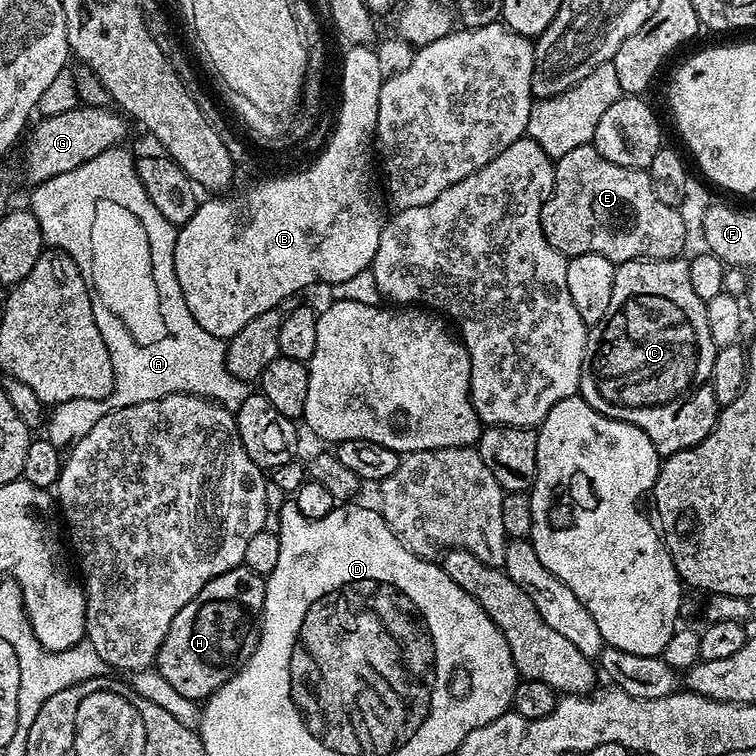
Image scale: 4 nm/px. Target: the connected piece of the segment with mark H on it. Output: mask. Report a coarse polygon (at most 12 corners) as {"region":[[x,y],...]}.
{"region":[[238,567],[186,602],[155,669],[203,702],[254,654],[266,580]]}

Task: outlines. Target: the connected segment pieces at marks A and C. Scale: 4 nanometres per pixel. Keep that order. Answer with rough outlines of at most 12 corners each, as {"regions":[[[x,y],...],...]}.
{"regions":[[[117,146],[35,185],[77,264],[112,393],[46,416],[71,449],[170,394],[238,409],[245,381],[174,274],[177,225]],[[688,260],[616,265],[579,395],[661,457],[716,424]]]}

